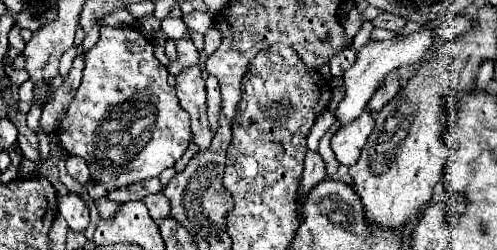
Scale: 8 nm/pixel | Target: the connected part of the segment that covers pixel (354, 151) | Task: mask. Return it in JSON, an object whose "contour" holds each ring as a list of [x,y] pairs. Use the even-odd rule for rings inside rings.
{"contour":[[[365,111],[359,119],[351,121],[351,125],[343,125],[341,131],[335,131],[335,135],[331,137],[331,149],[341,165],[351,167],[359,159],[373,125],[375,121],[371,111]]]}

